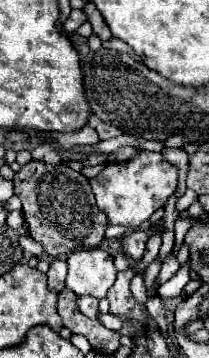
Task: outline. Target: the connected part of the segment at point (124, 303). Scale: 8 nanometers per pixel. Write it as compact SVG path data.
M132 269L118 271L116 283L110 287L110 291L106 295L106 299L110 301L110 313L116 313L120 317L132 317L132 319L136 319L136 321L140 321L140 323L146 325L148 311L132 299L132 293L128 289L132 277L134 277Z

